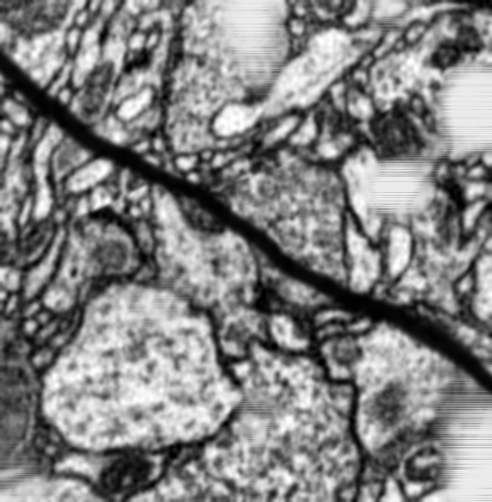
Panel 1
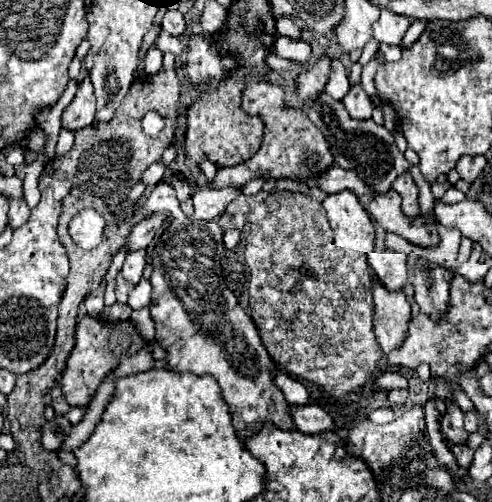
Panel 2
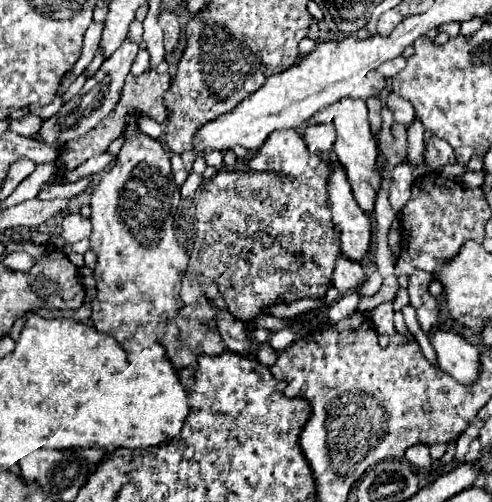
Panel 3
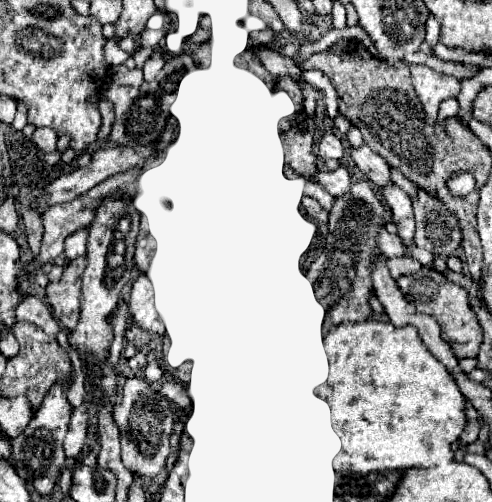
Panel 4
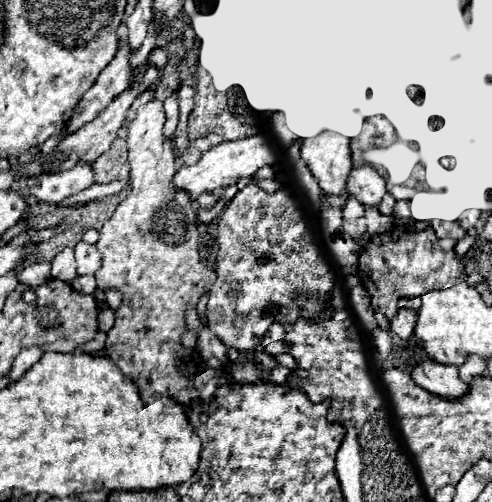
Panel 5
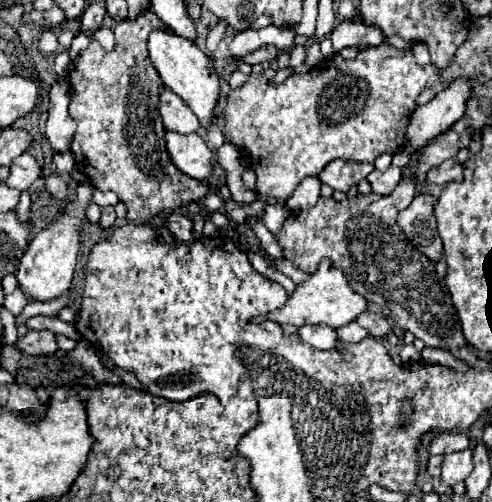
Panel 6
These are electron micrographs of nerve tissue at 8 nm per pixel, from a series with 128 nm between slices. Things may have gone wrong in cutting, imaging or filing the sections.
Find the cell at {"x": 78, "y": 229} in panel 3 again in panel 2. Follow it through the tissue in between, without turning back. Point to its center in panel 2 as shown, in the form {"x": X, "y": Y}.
{"x": 134, "y": 265}

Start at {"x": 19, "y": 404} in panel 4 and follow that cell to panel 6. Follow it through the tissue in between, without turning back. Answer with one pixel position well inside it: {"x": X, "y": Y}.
{"x": 324, "y": 338}

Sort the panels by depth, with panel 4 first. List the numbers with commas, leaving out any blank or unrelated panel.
4, 2, 1, 3, 5, 6

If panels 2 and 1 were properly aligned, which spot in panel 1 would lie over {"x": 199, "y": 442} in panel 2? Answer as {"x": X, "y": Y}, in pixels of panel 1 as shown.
{"x": 192, "y": 363}

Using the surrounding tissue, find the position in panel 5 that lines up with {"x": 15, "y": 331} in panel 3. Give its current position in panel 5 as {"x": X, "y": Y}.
{"x": 35, "y": 364}

